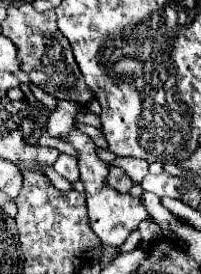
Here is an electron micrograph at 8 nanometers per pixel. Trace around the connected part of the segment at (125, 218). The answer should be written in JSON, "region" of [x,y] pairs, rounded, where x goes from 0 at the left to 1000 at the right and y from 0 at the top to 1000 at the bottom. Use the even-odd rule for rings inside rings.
{"region":[[[363,471],[343,500],[323,500],[323,515],[343,515],[383,551],[393,551],[393,617],[403,617],[403,661],[423,675],[423,712],[433,712],[433,763],[443,763],[443,821],[473,843],[473,858],[493,865],[493,880],[512,894],[542,901],[602,901],[622,887],[622,872],[642,865],[642,850],[662,850],[682,836],[682,821],[731,799],[731,770],[701,741],[692,719],[652,719],[652,712],[602,712],[572,690],[532,682],[512,668],[512,653],[532,646],[542,602],[512,595],[483,558],[473,558],[473,522],[453,515],[443,493],[403,485],[393,471]]]}

